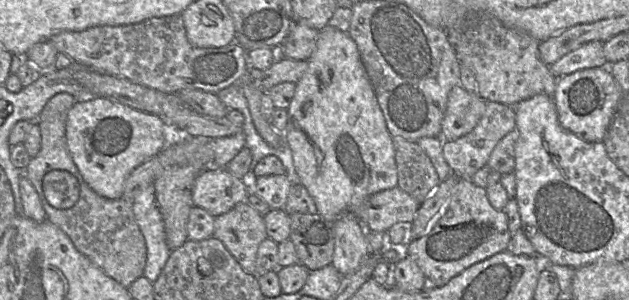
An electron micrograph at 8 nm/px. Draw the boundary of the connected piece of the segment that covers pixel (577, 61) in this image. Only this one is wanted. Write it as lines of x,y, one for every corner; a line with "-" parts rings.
601,41
583,44
549,65
549,69
556,78
560,78
583,69
606,68
608,62
603,47

